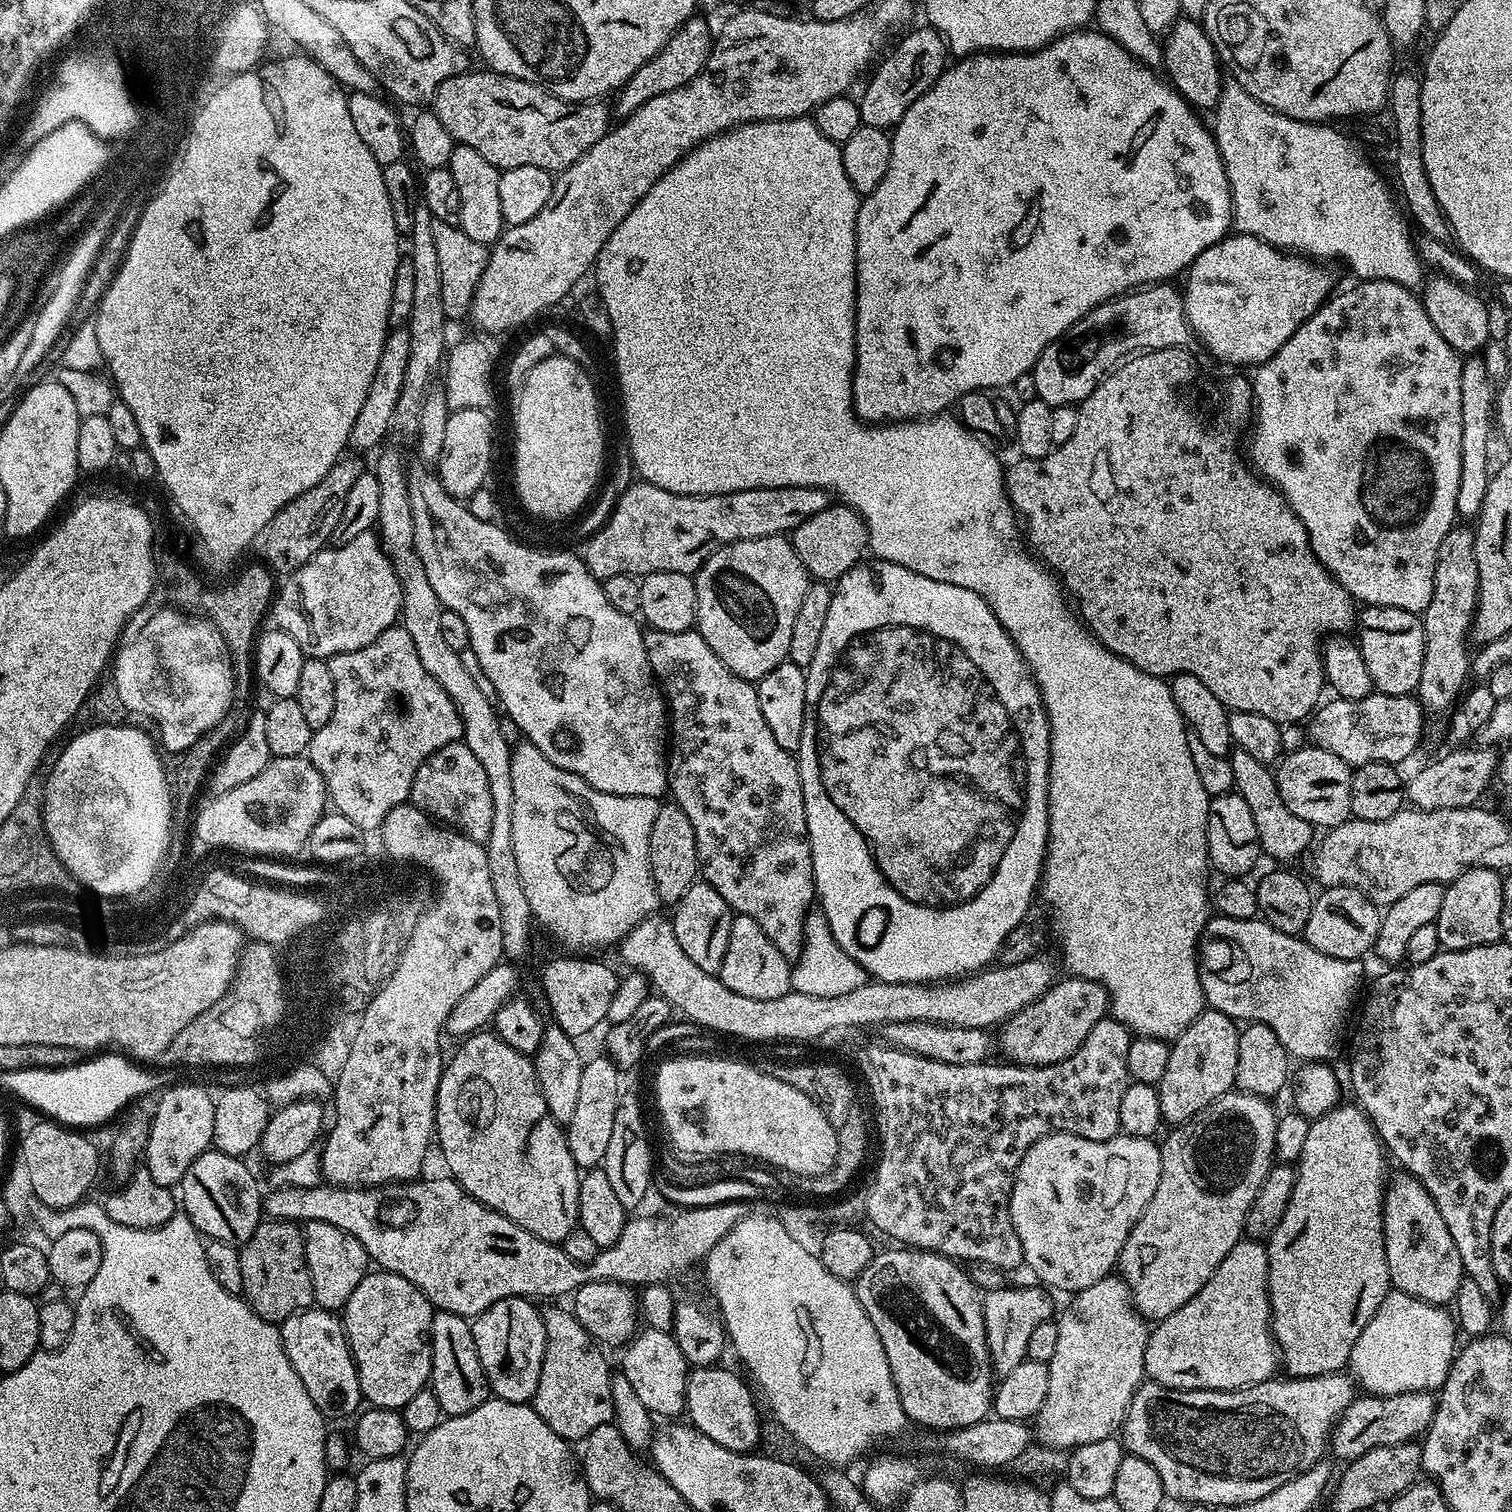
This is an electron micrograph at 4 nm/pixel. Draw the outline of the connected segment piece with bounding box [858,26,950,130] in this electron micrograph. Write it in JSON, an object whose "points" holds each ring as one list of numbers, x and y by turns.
{"points":[[931,26,923,27,913,32,905,31,895,41,896,49,875,65,876,73,872,77,867,77,868,85,858,96,861,124,885,130,895,129,902,114,906,114,906,110,910,110,910,106,914,106,914,102,918,102,918,98,922,98,922,94,926,94,926,90,930,90,944,69,949,67,950,53,944,35]]}

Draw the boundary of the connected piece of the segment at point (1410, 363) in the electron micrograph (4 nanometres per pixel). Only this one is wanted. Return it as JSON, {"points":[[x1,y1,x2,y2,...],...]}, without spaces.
{"points":[[1365,280,1355,286,1357,288,1349,292,1337,291,1325,300,1309,320,1294,330,1286,346,1282,346,1274,358,1255,369,1252,394,1256,429,1252,432,1250,464,1284,495,1294,514,1298,514,1302,526,1306,526,1313,554,1353,600,1364,606,1394,606,1398,610,1423,614,1434,594,1438,546,1442,546,1442,538,1446,538,1458,520,1456,503,1462,470,1462,356,1453,350,1446,338,1442,338,1442,334,1438,334,1434,322,1430,322,1426,314,1421,297,1413,289,1403,288,1389,280]]}

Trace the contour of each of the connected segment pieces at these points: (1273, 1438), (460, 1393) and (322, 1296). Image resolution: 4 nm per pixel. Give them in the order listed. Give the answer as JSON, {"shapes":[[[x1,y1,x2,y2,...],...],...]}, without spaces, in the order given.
{"shapes":[[[1335,1372,1332,1376,1301,1376,1299,1378,1273,1378,1261,1384,1251,1384,1248,1388,1235,1388,1232,1392,1181,1392,1179,1388,1163,1388,1160,1384,1145,1382,1134,1394,1130,1406,1126,1410,1126,1418,1122,1429,1122,1443,1127,1455,1146,1458,1154,1470,1158,1470,1158,1478,1162,1478,1164,1495,1169,1501,1184,1500,1185,1505,1211,1504,1213,1506,1227,1506,1230,1504,1245,1504,1254,1502,1258,1498,1266,1498,1270,1490,1278,1490,1282,1482,1290,1482,1298,1474,1302,1474,1310,1466,1314,1466,1325,1455,1330,1444,1332,1428,1336,1421,1344,1415,1346,1406,1358,1395,1357,1385,1351,1375,1344,1372]],[[437,1311,432,1317,432,1330,430,1333,430,1343,432,1345,432,1379,430,1387,438,1398,438,1406,445,1417,461,1416,489,1399,490,1389,488,1380,484,1377,482,1362,478,1362,478,1350,474,1346,474,1334,472,1325,467,1319,453,1312]],[[307,1221,303,1225,303,1230,306,1262,310,1278,314,1282,316,1304,325,1310,343,1309,350,1294,354,1294,354,1286,358,1286,358,1282,362,1282,362,1278,369,1271,368,1251,362,1246,362,1242,358,1242,358,1238,326,1222]]]}

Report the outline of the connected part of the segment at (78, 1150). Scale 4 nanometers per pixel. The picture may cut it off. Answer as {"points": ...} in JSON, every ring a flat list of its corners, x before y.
{"points":[[41,1122,22,1138,22,1145,18,1149,19,1155,24,1156,29,1173,31,1173,31,1185,35,1199,43,1202,51,1208,69,1208,80,1203,89,1195,92,1183,96,1180,96,1171,100,1168,100,1156,96,1148,83,1136,80,1130,73,1130,59,1122]]}

